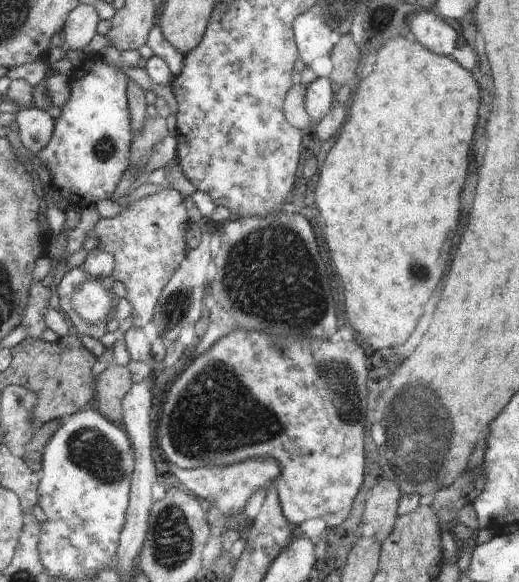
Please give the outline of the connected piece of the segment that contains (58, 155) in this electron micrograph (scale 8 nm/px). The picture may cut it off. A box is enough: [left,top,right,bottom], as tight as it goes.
[36,56,133,206]

